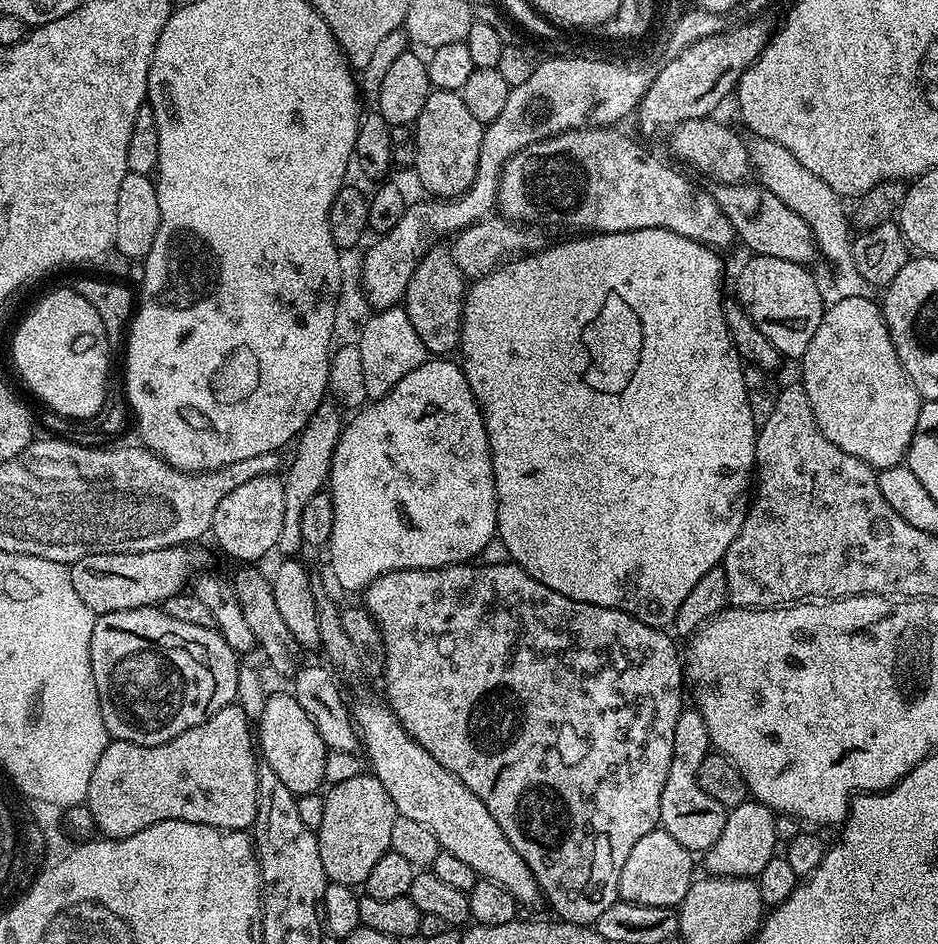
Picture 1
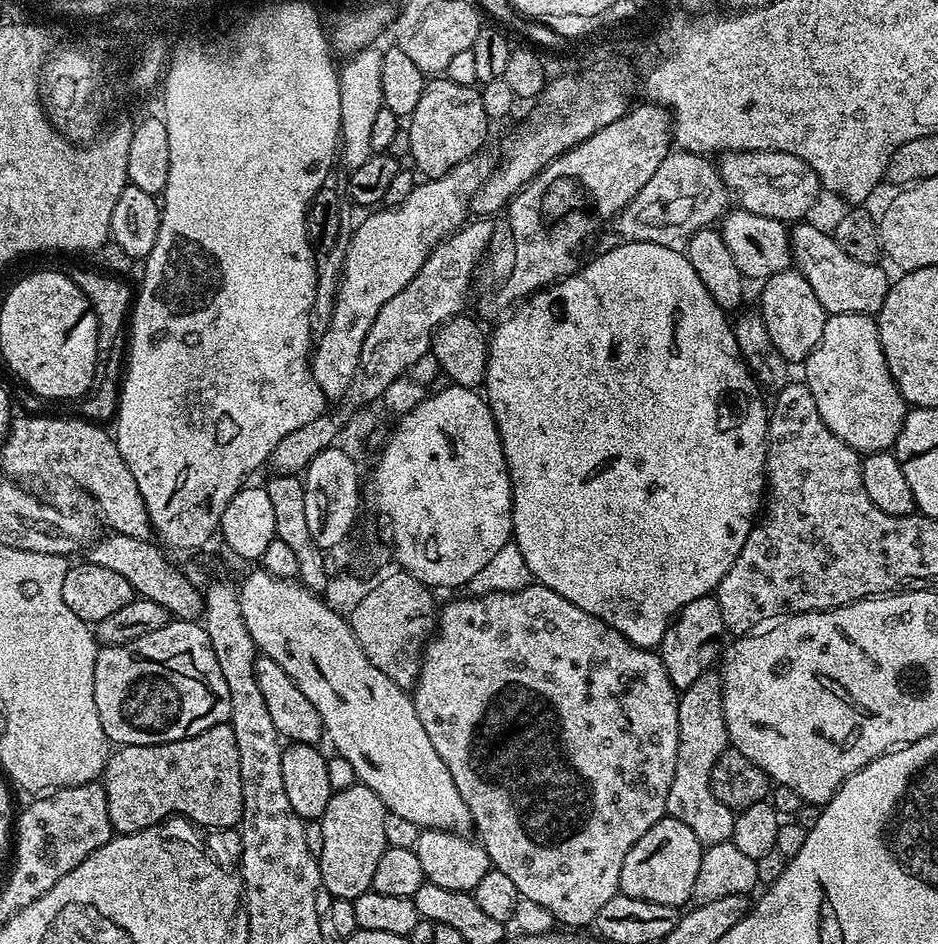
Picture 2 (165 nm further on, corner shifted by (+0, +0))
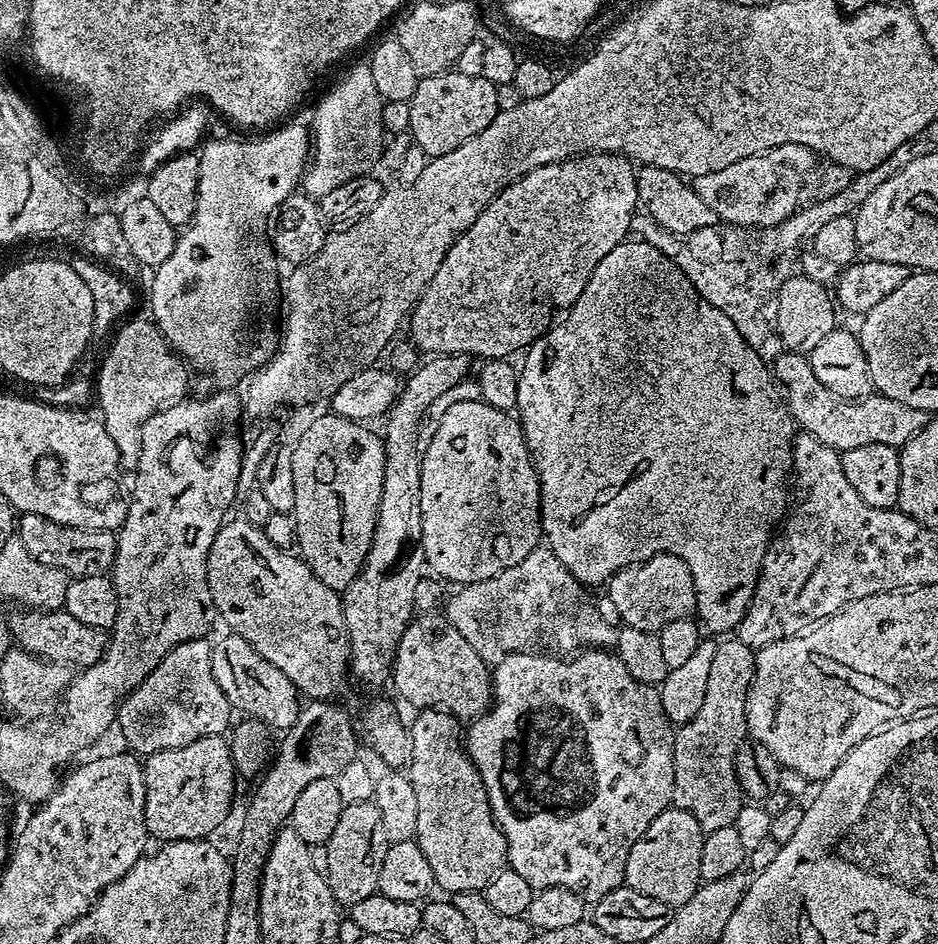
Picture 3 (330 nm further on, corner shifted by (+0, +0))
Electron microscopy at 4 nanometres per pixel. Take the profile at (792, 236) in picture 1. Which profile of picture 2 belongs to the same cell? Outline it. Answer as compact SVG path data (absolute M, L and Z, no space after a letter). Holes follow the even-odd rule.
M796 222L790 228L791 263L795 271L801 272L810 282L810 290L822 302L828 314L866 314L879 313L882 302L890 287L890 276L880 269L879 263L867 264L850 258L842 246L838 246L835 235L823 232L807 222Z

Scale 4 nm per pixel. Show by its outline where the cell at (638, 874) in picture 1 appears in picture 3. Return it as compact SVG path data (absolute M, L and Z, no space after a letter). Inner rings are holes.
M669 806L660 814L634 842L630 858L626 858L624 884L632 887L637 896L656 904L669 904L675 910L688 904L702 883L700 867L702 866L702 846L706 833L686 814L686 810Z

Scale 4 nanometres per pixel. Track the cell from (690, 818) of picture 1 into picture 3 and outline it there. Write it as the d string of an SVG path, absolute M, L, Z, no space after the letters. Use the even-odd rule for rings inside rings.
M728 638L723 642L717 643L716 653L714 654L714 662L710 662L710 674L706 677L706 700L702 702L702 710L698 710L696 717L686 725L683 725L675 733L672 745L674 746L674 790L672 791L672 799L675 807L686 810L686 814L690 814L690 818L694 818L694 822L698 822L698 826L704 833L720 831L723 828L730 828L735 825L741 808L744 807L746 800L740 790L740 783L736 777L736 755L741 751L740 743L746 740L748 736L748 723L746 722L746 702L748 701L748 687L752 684L754 678L754 666L756 665L756 652L747 648L739 638Z

